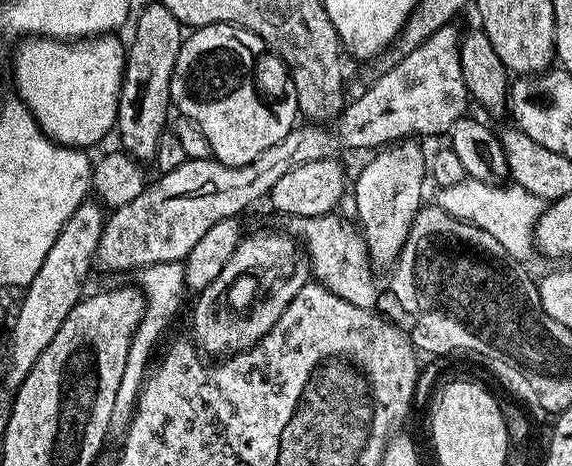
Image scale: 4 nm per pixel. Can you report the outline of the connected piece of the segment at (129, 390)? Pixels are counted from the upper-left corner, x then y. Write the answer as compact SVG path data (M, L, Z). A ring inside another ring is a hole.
M173 260L172 262L154 263L137 271L137 285L143 291L146 300L146 313L132 338L128 348L127 361L124 364L124 373L120 387L116 392L116 406L113 407L112 419L109 422L111 435L123 435L129 427L129 418L132 417L137 398L141 392L141 384L148 374L148 362L152 352L170 320L175 316L176 310L182 300L182 294L186 292L184 282L184 262ZM148 366L148 367L147 367Z

